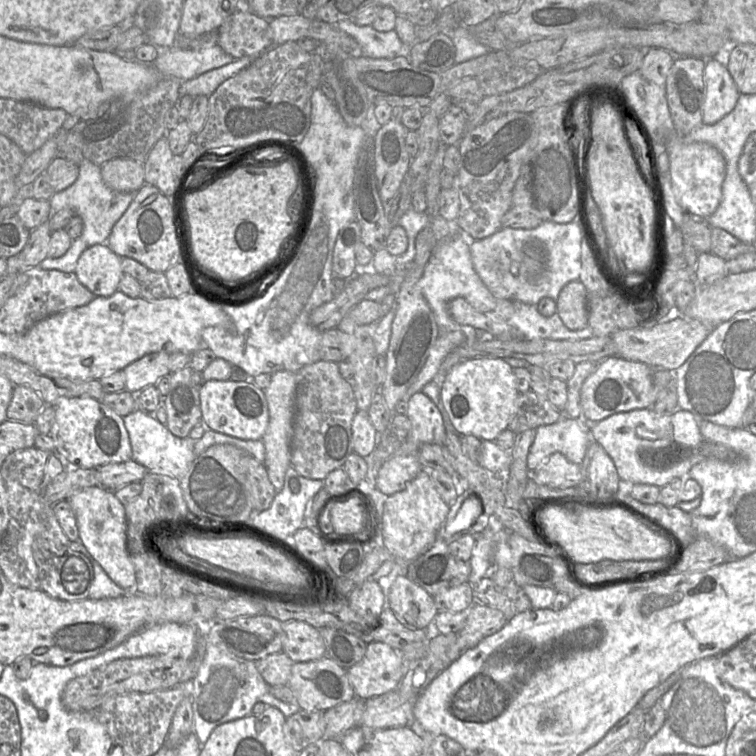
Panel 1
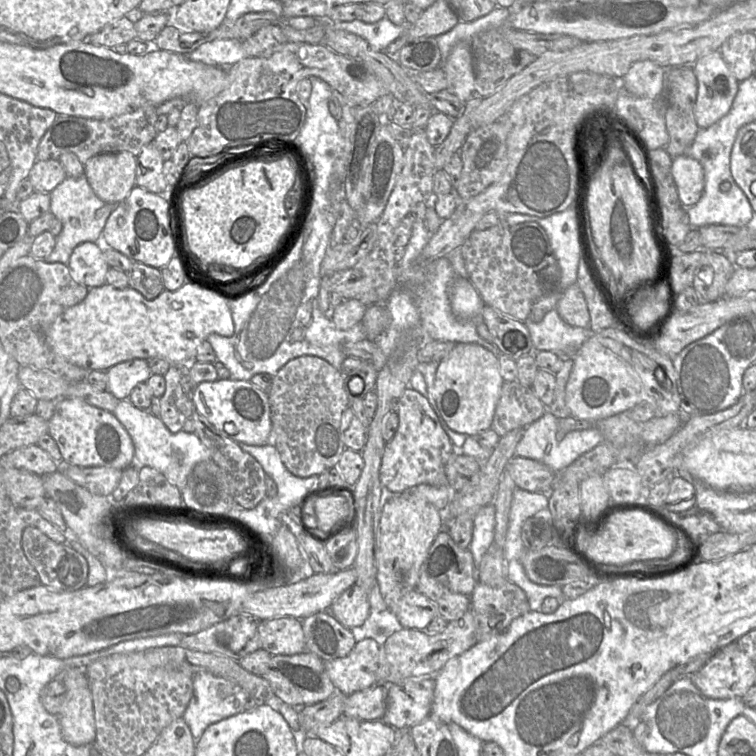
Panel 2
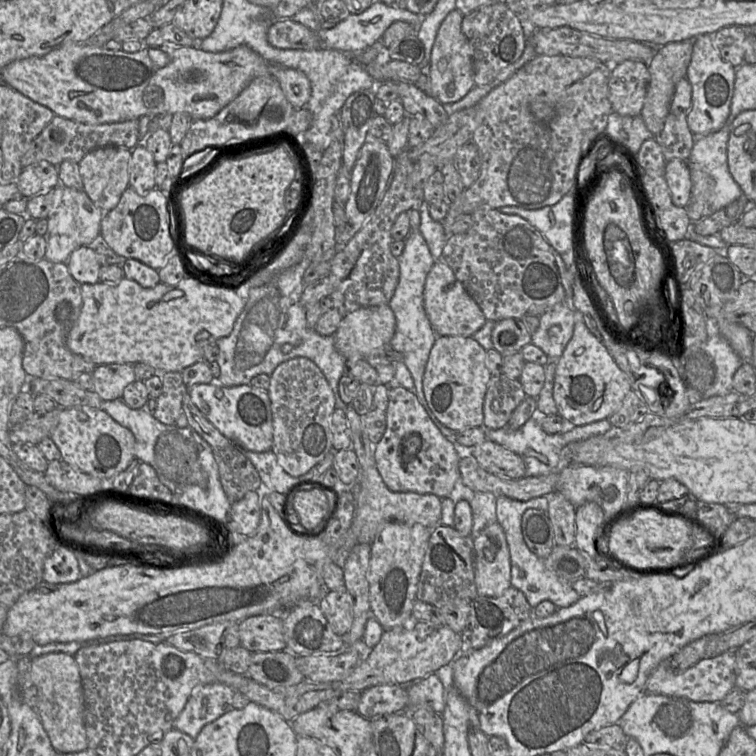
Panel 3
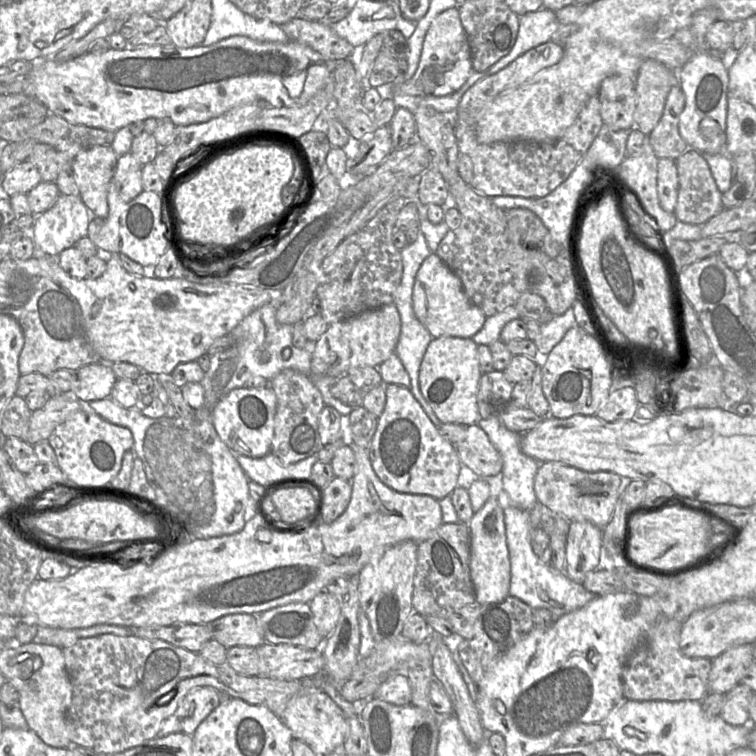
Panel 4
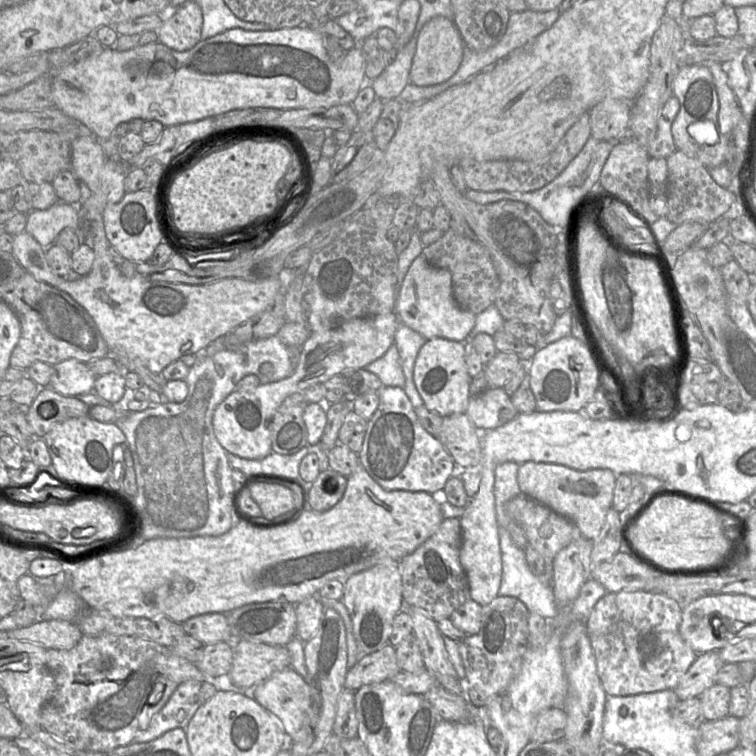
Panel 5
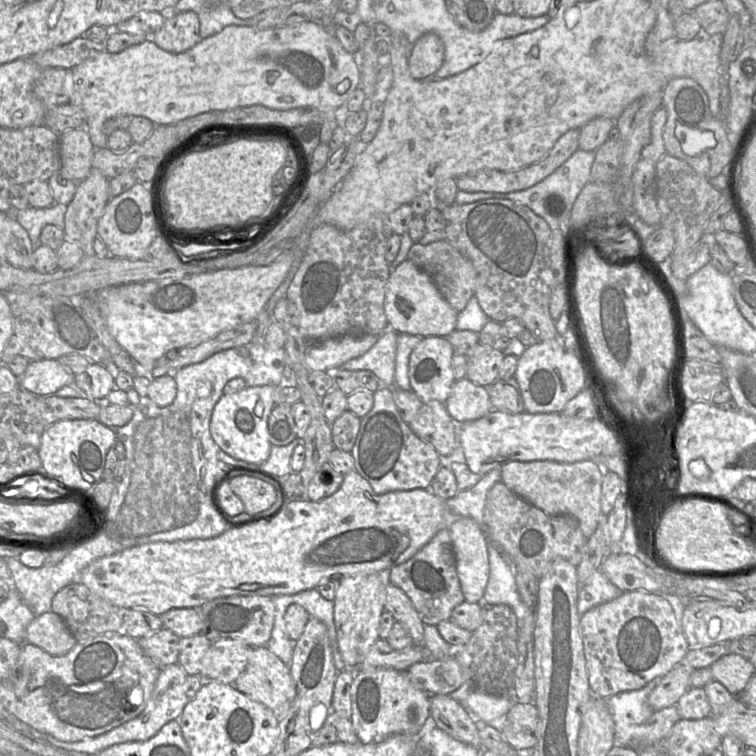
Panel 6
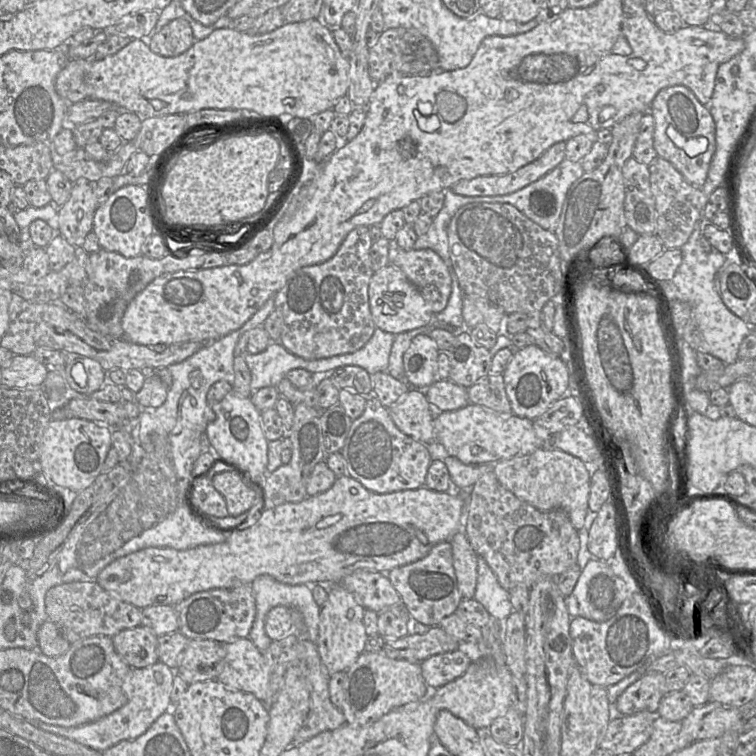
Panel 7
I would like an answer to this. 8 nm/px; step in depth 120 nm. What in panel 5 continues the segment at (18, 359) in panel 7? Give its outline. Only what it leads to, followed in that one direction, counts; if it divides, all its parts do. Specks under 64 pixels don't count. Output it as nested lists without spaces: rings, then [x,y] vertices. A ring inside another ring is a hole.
[[[67,359],[54,365],[48,387],[64,396],[77,396],[94,391],[95,376],[86,362]]]

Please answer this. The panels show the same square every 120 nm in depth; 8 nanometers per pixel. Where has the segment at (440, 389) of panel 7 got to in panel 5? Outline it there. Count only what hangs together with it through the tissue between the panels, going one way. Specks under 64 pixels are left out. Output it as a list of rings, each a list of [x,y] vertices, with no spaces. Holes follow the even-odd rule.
[[[488,388],[470,397],[465,414],[478,430],[491,430],[511,421],[519,412],[503,388]]]

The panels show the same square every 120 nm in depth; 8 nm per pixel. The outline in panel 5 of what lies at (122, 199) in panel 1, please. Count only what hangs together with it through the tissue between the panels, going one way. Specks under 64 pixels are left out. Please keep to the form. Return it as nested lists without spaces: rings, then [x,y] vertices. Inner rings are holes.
[[[57,201],[48,209],[29,212],[25,231],[42,247],[49,249],[63,229],[78,229],[79,227],[78,205]]]

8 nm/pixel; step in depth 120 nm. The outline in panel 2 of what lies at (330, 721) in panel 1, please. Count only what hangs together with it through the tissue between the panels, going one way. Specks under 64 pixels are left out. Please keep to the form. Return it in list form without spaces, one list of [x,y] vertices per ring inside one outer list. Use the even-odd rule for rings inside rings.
[[[377,684],[347,696],[343,716],[359,720],[381,720],[387,706],[387,686]]]

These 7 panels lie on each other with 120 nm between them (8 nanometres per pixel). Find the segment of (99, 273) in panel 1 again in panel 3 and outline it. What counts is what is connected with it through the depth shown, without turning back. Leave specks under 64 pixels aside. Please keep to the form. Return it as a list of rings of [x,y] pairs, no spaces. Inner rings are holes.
[[[81,246],[75,249],[66,261],[70,275],[79,284],[99,282],[99,263],[92,246]]]

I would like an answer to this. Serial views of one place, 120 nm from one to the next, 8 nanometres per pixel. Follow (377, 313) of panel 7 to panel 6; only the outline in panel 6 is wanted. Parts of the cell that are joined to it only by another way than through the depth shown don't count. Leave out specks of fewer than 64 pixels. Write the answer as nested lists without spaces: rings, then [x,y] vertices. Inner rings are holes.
[[[409,259],[390,272],[385,285],[384,310],[389,329],[422,338],[447,337],[456,330],[459,313],[442,297],[431,277]]]

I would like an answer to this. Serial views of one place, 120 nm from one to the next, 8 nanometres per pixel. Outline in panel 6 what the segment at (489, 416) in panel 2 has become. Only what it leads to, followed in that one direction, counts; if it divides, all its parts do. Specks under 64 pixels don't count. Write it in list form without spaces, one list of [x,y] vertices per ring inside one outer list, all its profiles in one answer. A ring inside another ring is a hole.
[[[429,336],[422,338],[413,349],[409,359],[409,378],[411,390],[424,402],[437,400],[445,403],[448,399],[456,379],[452,369],[454,347],[446,337]]]

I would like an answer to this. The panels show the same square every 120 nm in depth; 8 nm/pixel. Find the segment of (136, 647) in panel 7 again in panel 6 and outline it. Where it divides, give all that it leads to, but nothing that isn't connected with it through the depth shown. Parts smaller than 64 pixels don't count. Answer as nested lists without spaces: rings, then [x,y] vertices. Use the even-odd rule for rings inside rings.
[[[166,628],[138,639],[140,647],[159,667],[178,663],[180,637]]]

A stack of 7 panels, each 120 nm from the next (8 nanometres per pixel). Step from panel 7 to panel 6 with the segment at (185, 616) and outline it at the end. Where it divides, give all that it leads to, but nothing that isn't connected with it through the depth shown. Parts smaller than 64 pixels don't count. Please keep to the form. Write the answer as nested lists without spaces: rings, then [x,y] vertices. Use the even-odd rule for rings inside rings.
[[[229,596],[210,600],[199,607],[203,634],[211,641],[233,639],[251,647],[266,646],[272,633],[275,607],[270,596]]]

